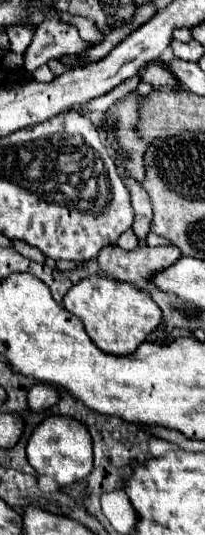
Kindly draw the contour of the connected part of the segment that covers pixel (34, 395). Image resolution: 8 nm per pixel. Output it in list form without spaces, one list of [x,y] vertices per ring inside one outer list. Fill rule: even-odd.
[[[37,383],[31,387],[27,399],[29,399],[29,407],[33,411],[45,411],[45,409],[53,407],[53,403],[57,403],[59,397],[57,397],[57,391],[53,387]]]

